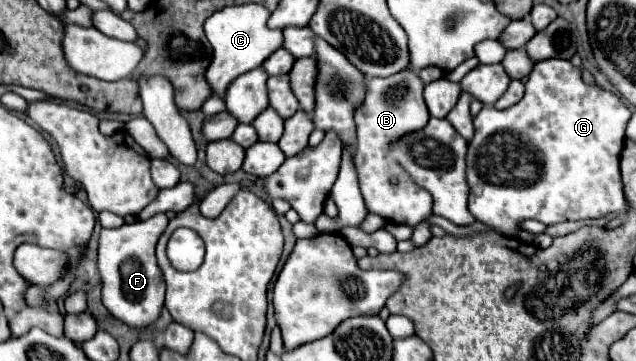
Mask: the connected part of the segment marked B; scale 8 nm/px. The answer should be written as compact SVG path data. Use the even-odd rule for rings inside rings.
M405 69L397 75L385 79L371 79L367 83L367 95L359 109L355 111L357 123L357 153L355 153L355 167L359 173L361 193L365 205L371 213L377 213L395 225L419 225L423 219L433 215L433 197L429 191L415 185L409 173L391 159L389 151L395 141L411 131L419 131L431 119L427 105L423 101L423 81L413 69ZM391 177L397 177L399 183L391 185Z

